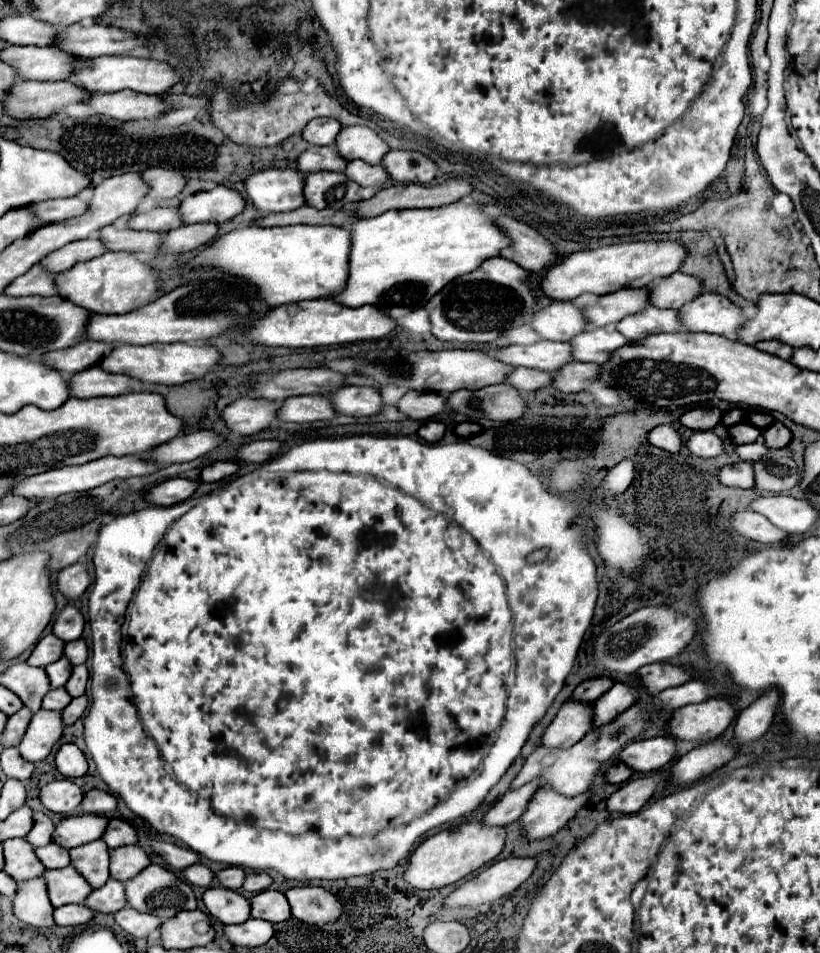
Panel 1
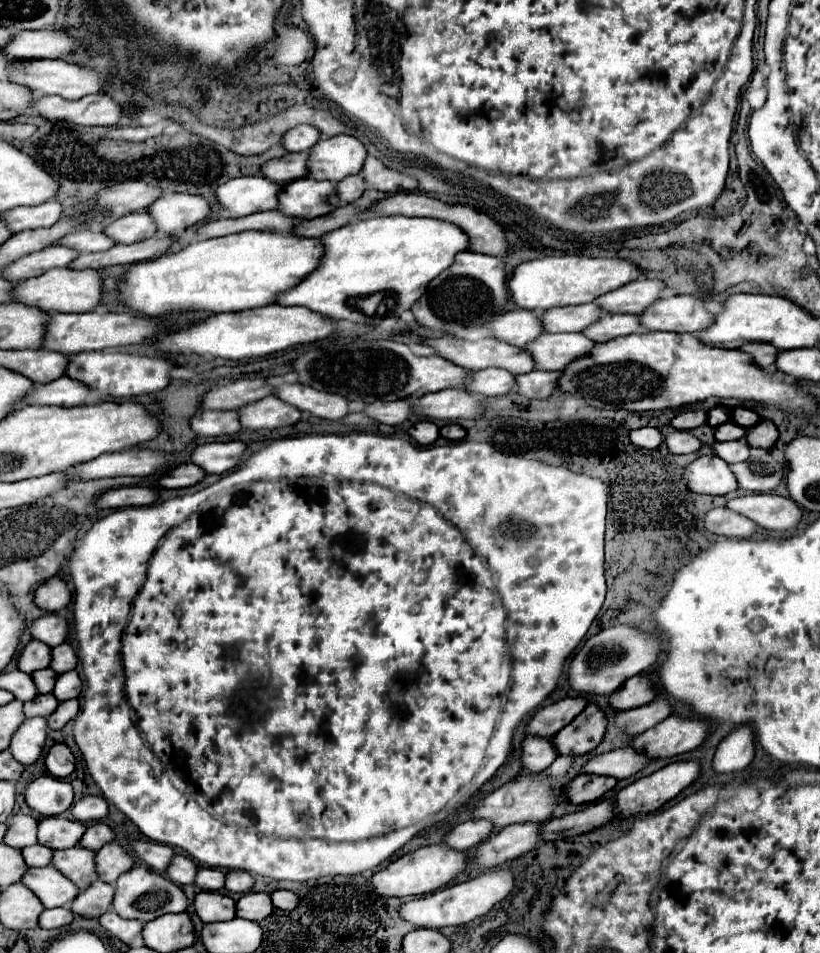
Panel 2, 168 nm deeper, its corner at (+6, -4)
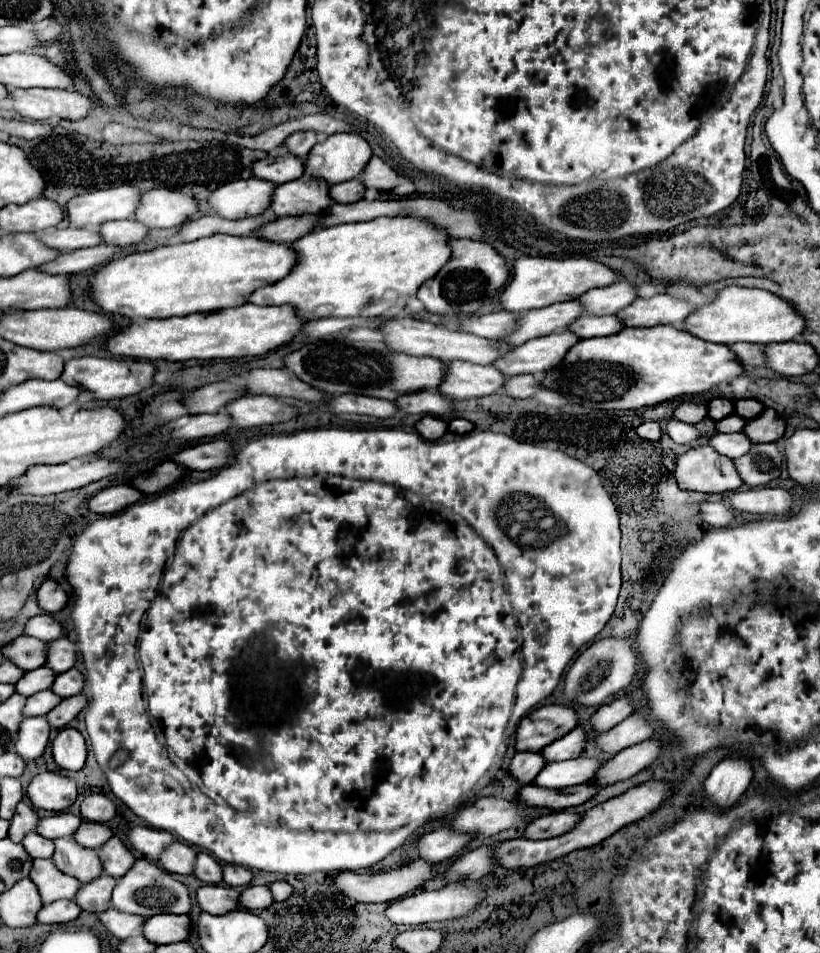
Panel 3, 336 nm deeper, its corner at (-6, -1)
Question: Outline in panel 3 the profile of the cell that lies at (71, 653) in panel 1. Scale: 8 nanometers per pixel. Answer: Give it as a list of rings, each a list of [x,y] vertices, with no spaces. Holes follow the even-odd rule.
[[[58,638],[48,644],[48,660],[46,666],[52,668],[56,674],[62,674],[76,664],[76,646],[70,638]]]

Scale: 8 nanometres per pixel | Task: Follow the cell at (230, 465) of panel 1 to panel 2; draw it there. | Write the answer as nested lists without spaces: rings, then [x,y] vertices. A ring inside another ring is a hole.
[[[182,463],[174,469],[170,469],[160,481],[158,481],[158,487],[164,487],[164,489],[180,489],[180,487],[190,487],[194,483],[198,483],[200,479],[204,479],[206,473],[200,471],[196,465],[192,463]]]

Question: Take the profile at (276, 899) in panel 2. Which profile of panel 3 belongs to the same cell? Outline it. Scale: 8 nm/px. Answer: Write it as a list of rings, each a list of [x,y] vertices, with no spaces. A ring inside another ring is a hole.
[[[274,882],[274,884],[270,884],[270,892],[272,892],[274,900],[282,902],[282,900],[290,898],[290,894],[294,892],[294,888],[288,882]]]

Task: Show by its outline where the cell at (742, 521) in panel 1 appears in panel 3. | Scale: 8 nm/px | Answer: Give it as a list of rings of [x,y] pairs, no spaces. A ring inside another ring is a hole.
[[[706,502],[706,504],[702,504],[700,514],[702,514],[704,522],[708,522],[714,528],[726,528],[726,526],[730,526],[736,520],[732,508],[724,506],[720,502]]]

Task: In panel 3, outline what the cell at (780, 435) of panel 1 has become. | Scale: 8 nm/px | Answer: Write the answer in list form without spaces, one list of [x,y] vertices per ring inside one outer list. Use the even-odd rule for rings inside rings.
[[[766,408],[762,412],[762,416],[750,420],[746,424],[744,434],[752,442],[778,442],[784,436],[784,428],[786,428],[784,418],[776,410]]]

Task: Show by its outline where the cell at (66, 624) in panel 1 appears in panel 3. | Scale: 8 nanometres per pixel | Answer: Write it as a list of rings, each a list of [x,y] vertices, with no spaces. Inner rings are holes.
[[[40,614],[28,620],[24,634],[30,634],[44,642],[52,642],[52,640],[58,640],[58,636],[60,638],[64,636],[64,626],[52,614]]]

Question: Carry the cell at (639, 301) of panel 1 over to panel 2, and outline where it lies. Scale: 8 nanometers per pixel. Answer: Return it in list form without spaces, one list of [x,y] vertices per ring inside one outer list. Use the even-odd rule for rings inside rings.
[[[584,303],[578,307],[554,307],[542,313],[542,329],[544,333],[582,331],[602,315],[604,311],[596,303]]]

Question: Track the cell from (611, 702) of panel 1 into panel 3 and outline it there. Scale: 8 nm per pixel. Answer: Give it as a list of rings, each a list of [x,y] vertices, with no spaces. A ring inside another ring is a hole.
[[[582,726],[574,728],[572,732],[568,732],[566,736],[554,740],[554,744],[546,746],[542,750],[546,762],[558,762],[558,760],[572,760],[578,758],[580,752],[584,750],[586,744],[586,730]]]

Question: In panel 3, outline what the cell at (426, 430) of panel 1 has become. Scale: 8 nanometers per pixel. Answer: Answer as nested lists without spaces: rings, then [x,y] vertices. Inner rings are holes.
[[[424,416],[416,424],[416,430],[424,440],[440,440],[444,436],[444,432],[448,430],[448,424],[436,416]]]

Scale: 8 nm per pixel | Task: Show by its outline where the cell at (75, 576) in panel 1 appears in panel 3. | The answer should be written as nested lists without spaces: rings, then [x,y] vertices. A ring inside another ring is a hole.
[[[44,580],[42,586],[36,592],[38,596],[38,604],[44,612],[48,614],[56,614],[60,610],[66,608],[68,598],[70,598],[70,586],[64,580]]]

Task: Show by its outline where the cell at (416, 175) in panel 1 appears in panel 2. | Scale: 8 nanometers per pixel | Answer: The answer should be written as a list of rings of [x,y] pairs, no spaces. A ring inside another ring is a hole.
[[[366,157],[362,165],[362,177],[364,181],[384,193],[398,193],[398,191],[416,191],[418,181],[406,173],[398,173],[394,169],[388,169],[382,161],[376,157]]]

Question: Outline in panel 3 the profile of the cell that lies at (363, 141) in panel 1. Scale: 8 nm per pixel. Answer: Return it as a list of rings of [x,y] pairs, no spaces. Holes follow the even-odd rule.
[[[332,134],[310,150],[310,154],[304,160],[304,172],[316,178],[324,178],[328,184],[338,184],[358,178],[364,172],[370,158],[372,148],[360,134]]]

